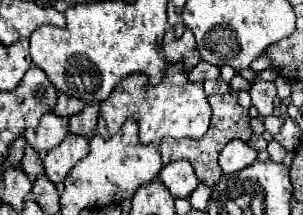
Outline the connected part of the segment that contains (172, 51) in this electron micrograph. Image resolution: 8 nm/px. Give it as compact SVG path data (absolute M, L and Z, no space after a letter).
M173 28L167 30L167 34L163 38L163 56L167 58L167 62L183 64L185 72L193 70L193 66L201 60L197 54L197 48L195 48L195 38L193 38L191 30L187 30L187 28L183 30L181 38L175 38Z

